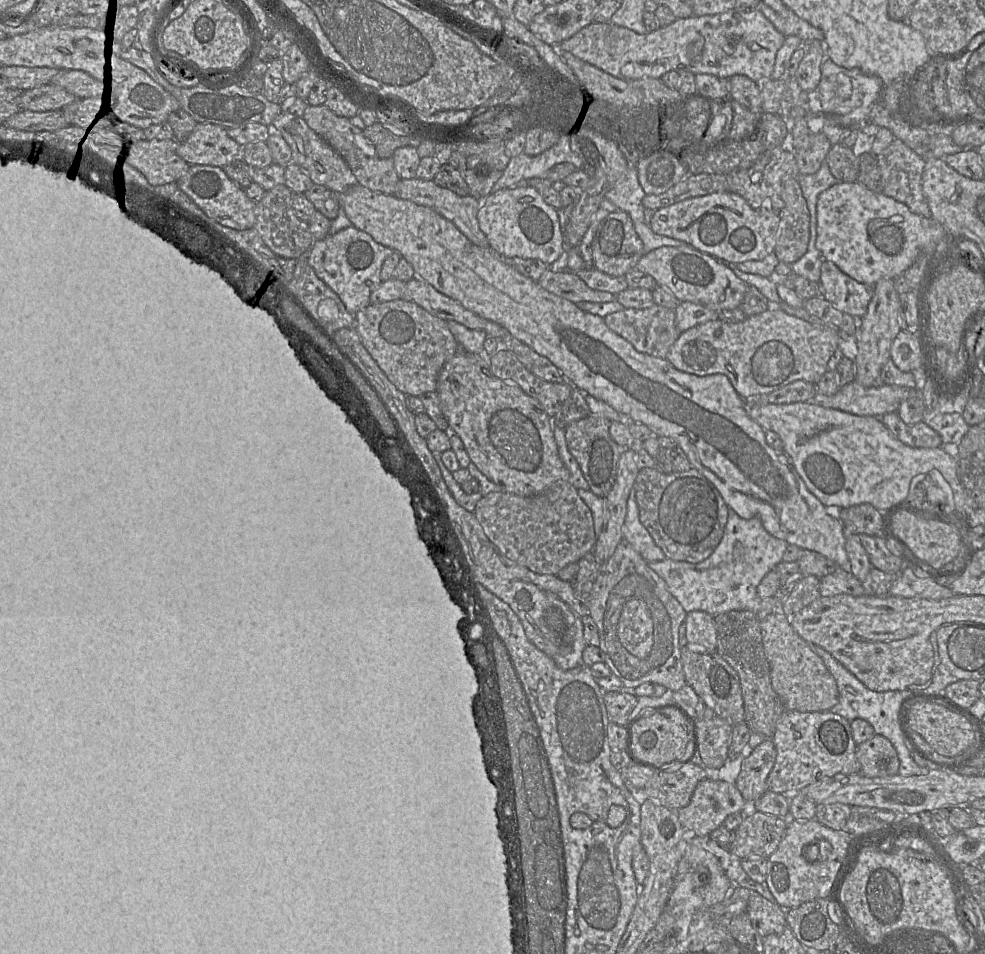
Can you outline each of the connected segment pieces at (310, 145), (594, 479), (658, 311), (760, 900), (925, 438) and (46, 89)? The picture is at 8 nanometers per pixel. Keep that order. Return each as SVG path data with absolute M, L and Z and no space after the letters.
M281 112L270 127L272 131L278 131L283 136L291 148L291 162L303 168L314 184L323 185L339 194L358 184L345 160L308 126L303 117L289 112Z
M591 413L565 429L570 454L579 464L590 491L601 498L605 498L614 485L618 460L623 450L612 440L609 433L610 424L611 421L607 418Z
M656 304L646 309L624 308L603 319L610 330L631 343L638 352L663 359L681 334L675 325L675 311Z
M751 891L746 913L762 937L781 934L787 927L786 910L756 891Z
M897 412L884 414L882 423L902 443L915 448L938 448L943 446L941 436L925 422L906 424Z
M46 83L20 92L20 110L48 111L62 109L75 96L59 85Z

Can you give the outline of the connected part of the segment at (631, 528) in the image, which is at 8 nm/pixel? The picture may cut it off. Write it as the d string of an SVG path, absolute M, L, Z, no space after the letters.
M635 483L627 500L627 512L622 526L623 540L628 542L647 562L659 562L666 559L649 532L639 520L639 509L635 497Z

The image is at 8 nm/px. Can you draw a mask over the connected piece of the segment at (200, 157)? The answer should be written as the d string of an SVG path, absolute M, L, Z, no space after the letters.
M197 123L189 136L179 141L177 154L189 165L224 167L241 159L241 148L225 128L212 123Z

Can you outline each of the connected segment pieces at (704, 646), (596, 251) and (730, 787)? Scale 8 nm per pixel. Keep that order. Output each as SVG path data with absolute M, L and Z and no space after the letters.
M704 611L686 614L687 647L691 651L716 651L716 626L713 616Z
M616 210L598 225L592 241L593 267L611 276L625 276L643 256L643 242L632 219Z
M711 775L697 784L689 804L678 810L678 819L691 837L709 838L712 831L723 825L728 815L735 812L746 815L748 804L735 784Z

